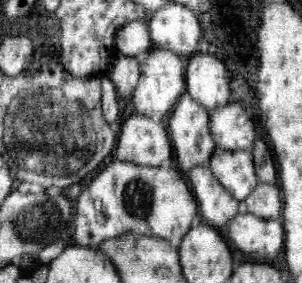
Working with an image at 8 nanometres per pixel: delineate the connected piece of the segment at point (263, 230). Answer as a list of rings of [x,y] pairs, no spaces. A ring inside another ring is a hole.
[[[247,212],[228,221],[228,243],[252,255],[274,257],[282,251],[284,230],[280,220],[268,220]]]

